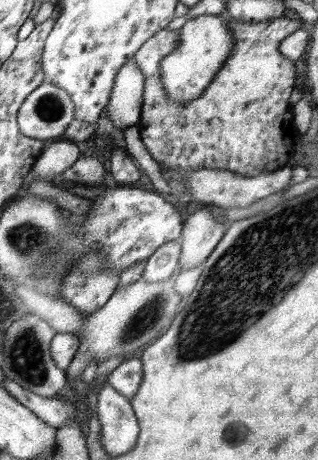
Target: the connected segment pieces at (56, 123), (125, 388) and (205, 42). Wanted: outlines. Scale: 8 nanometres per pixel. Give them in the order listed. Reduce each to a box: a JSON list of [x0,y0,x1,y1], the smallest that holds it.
[[17,80,74,142],[107,357,143,400],[160,14,234,104]]

